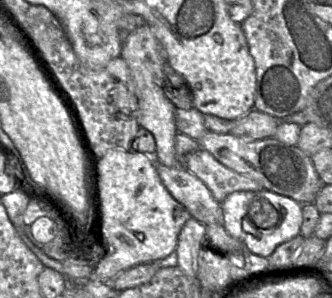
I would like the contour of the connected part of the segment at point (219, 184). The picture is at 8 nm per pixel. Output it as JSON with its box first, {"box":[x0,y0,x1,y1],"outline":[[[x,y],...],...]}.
{"box":[185,148,264,203],"outline":[[[203,148],[187,156],[185,167],[207,186],[220,203],[235,191],[264,189],[259,182],[229,169]]]}

